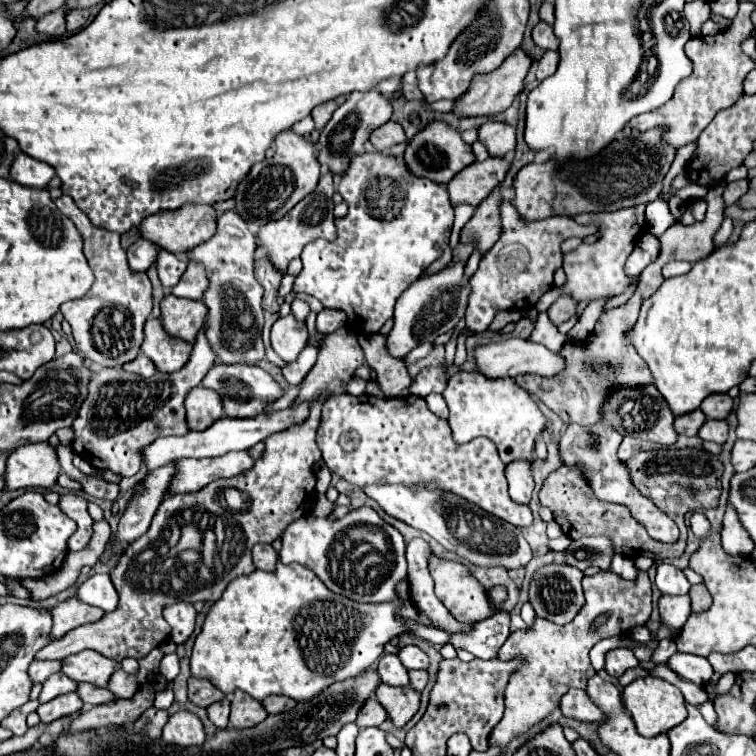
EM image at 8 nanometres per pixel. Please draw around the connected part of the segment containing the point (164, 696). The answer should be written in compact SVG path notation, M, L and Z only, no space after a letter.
M169 682L164 690L156 692L154 706L157 709L167 710L171 706L173 700L173 682Z

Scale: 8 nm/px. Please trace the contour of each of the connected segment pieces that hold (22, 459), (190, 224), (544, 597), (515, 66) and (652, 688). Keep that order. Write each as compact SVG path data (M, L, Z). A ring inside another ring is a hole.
M49 442L27 444L23 448L17 448L9 454L5 470L7 490L53 488L57 476L61 474L57 450Z
M185 204L185 208L177 210L177 212L159 212L157 216L151 216L151 220L141 222L141 236L151 240L153 244L165 248L167 252L173 254L187 254L189 250L193 250L195 246L203 244L205 240L209 240L215 230L217 230L217 212L213 208L213 222L205 222L209 218L209 208L203 204Z
M553 562L553 564L541 566L533 574L533 580L529 582L529 604L533 606L533 610L539 618L551 620L555 624L567 624L579 614L579 610L585 604L583 590L581 590L581 580L583 580L581 570L577 570L569 564L555 564Z
M517 48L511 56L507 56L507 58L503 60L503 64L501 64L497 70L493 70L493 72L489 72L489 74L475 76L475 78L473 78L473 84L471 84L471 88L469 88L469 92L463 94L463 96L455 102L455 110L453 110L453 112L459 114L459 116L489 116L489 114L499 114L499 112L507 110L507 108L511 106L511 102L515 100L515 96L523 90L523 80L525 80L525 76L527 76L531 64L533 64L533 58L531 58L527 52L523 52L523 48ZM459 102L475 102L475 112L465 112L465 110L461 110L461 104L459 104Z
M647 676L647 678L639 678L639 680L631 682L623 690L623 702L625 702L625 708L631 712L631 718L637 726L637 732L641 736L647 736L647 738L665 734L687 718L685 698L681 694L681 690L677 686L661 680L661 678Z

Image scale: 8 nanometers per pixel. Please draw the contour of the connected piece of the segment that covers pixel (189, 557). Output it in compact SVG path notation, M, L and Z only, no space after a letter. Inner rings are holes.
M339 328L333 334L327 334L319 346L317 364L313 366L309 376L301 382L301 384L319 384L319 392L325 392L325 396L321 396L317 402L313 402L313 412L309 414L309 420L297 428L287 428L285 432L277 432L277 436L269 436L269 440L265 440L263 458L257 460L249 472L229 478L229 480L215 480L199 492L175 494L175 496L165 498L165 502L161 502L157 514L153 516L149 530L127 546L127 550L123 552L119 562L109 572L111 582L113 582L115 590L119 592L117 610L105 614L99 622L83 624L81 628L67 632L63 638L51 640L45 648L41 648L37 652L35 658L37 660L63 660L81 650L95 650L95 652L99 652L111 660L117 660L117 662L121 662L127 656L139 660L139 658L147 656L147 652L151 652L159 644L163 644L165 638L169 638L171 628L163 620L162 611L165 606L175 604L175 602L189 602L189 604L215 602L221 598L221 594L225 592L225 588L231 580L235 580L241 574L251 574L255 570L253 560L251 560L251 548L257 542L277 540L289 522L299 520L301 516L313 512L315 472L311 468L315 462L321 460L321 450L315 444L315 432L317 432L317 424L321 420L321 404L329 396L341 392L341 384L345 384L345 380L349 380L363 362L365 362L365 356L357 342L355 332L349 332L349 328ZM225 488L235 488L243 494L243 508L239 512L233 512L231 508L227 508L225 498L223 498Z

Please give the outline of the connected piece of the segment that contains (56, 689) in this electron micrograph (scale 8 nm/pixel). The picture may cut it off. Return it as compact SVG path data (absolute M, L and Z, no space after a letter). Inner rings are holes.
M63 672L51 674L45 682L43 682L43 690L39 694L39 702L49 702L61 694L69 694L77 690L77 682L71 680L69 676L65 676Z

